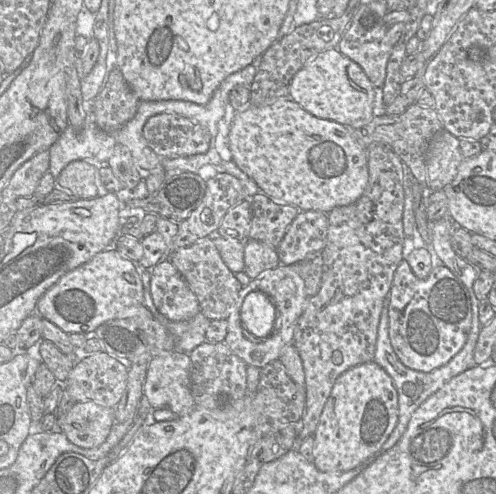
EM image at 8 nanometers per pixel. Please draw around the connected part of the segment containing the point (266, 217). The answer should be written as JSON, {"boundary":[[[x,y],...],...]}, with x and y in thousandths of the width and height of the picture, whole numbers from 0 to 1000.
{"boundary":[[[514,393],[502,407],[506,455],[500,484],[528,488],[558,502],[605,425],[585,413],[558,411],[538,393]]]}

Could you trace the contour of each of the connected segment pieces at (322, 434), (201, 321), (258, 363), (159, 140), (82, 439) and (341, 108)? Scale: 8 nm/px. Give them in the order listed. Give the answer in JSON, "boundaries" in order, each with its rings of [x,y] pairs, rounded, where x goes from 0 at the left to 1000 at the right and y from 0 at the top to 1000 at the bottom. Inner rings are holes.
{"boundaries":[[[[754,731],[688,757],[659,808],[633,887],[633,941],[655,957],[700,955],[754,923],[798,864],[802,794],[782,755]]],[[[276,534],[276,551],[280,553],[290,579],[290,619],[306,632],[306,636],[325,652],[329,652],[337,668],[353,686],[353,706],[365,713],[383,715],[391,704],[415,692],[415,668],[423,656],[423,648],[401,632],[389,644],[375,650],[345,650],[331,642],[315,626],[302,591],[302,563],[296,549]]],[[[565,534],[530,557],[512,563],[488,583],[480,607],[466,630],[460,650],[460,672],[452,686],[464,709],[486,725],[500,741],[532,743],[548,731],[563,729],[569,709],[583,696],[591,696],[593,670],[603,642],[609,638],[621,599],[611,563],[601,551],[595,534]],[[508,589],[534,593],[554,621],[554,646],[544,674],[534,682],[506,678],[486,656],[482,646],[482,623],[492,603]]],[[[351,229],[304,235],[288,257],[288,275],[298,296],[327,318],[413,310],[423,296],[415,257]]],[[[190,812],[155,814],[131,844],[117,844],[117,860],[137,891],[171,909],[210,897],[230,856],[230,828]]],[[[679,97],[641,107],[625,119],[591,154],[583,186],[583,198],[631,235],[712,259],[734,255],[754,241],[756,192],[758,174],[732,140]]]]}

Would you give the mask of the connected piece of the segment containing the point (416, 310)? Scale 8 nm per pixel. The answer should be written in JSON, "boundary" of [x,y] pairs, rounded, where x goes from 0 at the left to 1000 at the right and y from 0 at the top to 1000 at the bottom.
{"boundary":[[[815,526],[802,536],[780,605],[784,682],[821,743],[867,753],[905,733],[938,698],[952,662],[950,599],[940,579],[901,540],[875,540],[857,565],[843,563]]]}

